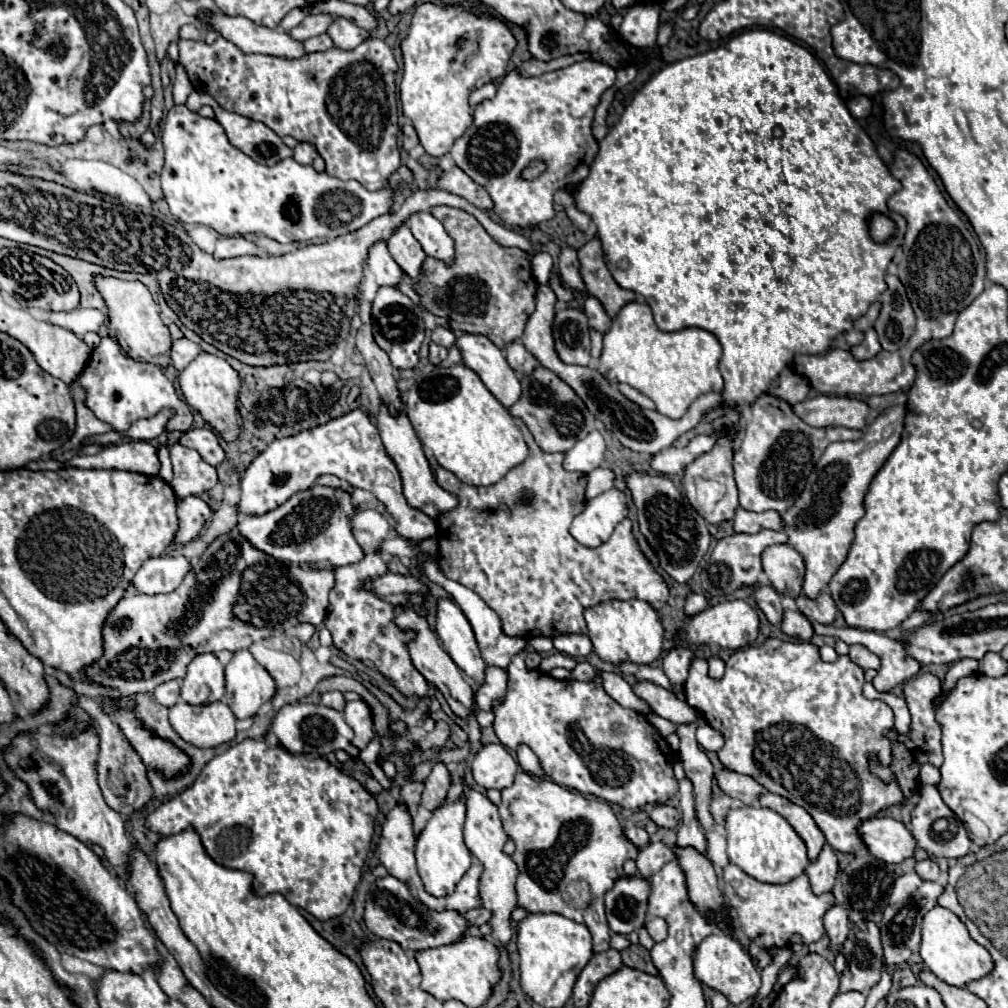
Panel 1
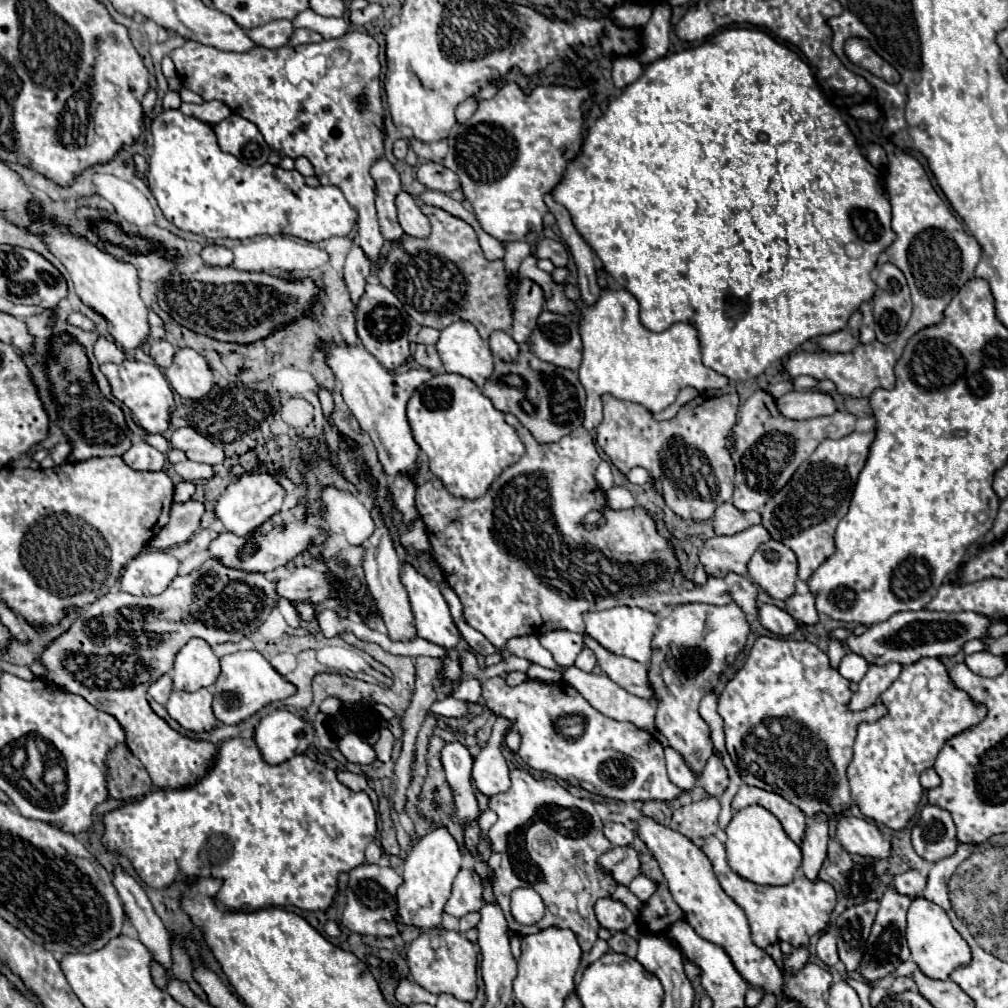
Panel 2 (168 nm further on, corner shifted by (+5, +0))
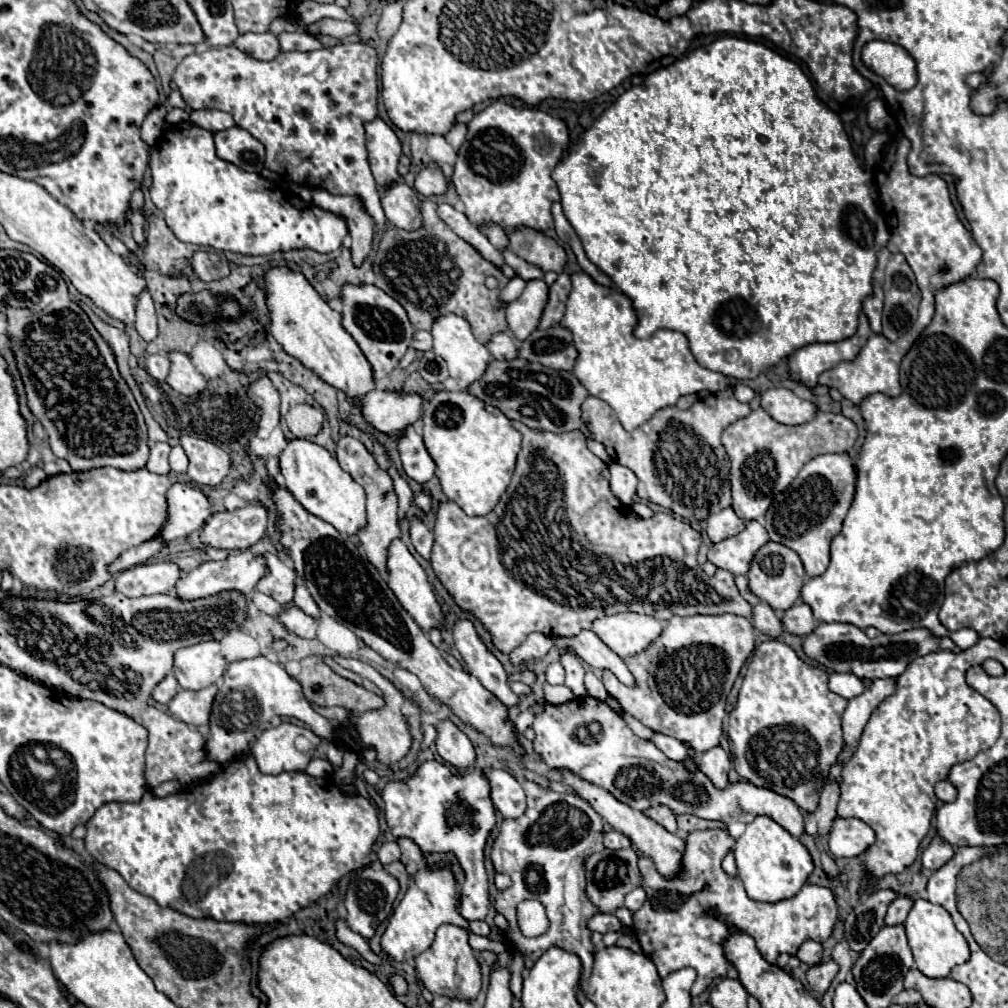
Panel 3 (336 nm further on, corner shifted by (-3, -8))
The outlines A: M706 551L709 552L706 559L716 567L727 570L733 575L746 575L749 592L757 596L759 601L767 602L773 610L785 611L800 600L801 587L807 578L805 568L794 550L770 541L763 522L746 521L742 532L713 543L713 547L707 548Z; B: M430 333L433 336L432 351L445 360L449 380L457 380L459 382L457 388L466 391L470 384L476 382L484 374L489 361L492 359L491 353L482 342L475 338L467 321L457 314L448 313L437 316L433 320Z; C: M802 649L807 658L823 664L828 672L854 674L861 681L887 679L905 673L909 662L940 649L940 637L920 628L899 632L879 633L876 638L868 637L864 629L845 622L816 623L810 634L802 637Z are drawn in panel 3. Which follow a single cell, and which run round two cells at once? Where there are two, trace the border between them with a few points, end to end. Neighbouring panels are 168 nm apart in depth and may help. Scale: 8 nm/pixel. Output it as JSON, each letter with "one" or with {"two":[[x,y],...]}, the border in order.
{"A":{"two":[[769,541],[752,556],[746,575]]},"B":"one","C":"one"}

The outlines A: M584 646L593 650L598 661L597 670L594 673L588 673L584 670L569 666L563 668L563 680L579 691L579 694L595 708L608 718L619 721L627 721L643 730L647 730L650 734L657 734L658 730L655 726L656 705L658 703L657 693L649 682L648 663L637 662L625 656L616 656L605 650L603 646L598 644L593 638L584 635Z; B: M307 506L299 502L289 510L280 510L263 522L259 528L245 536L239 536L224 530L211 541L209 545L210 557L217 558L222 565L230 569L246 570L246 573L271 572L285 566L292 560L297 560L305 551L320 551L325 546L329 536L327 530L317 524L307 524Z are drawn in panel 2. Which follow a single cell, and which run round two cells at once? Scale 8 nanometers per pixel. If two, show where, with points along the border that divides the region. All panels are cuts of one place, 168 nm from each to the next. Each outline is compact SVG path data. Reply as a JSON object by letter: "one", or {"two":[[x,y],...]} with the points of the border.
{"A":{"two":[[598,671],[603,672],[612,681],[630,693],[656,704]]},"B":"one"}

